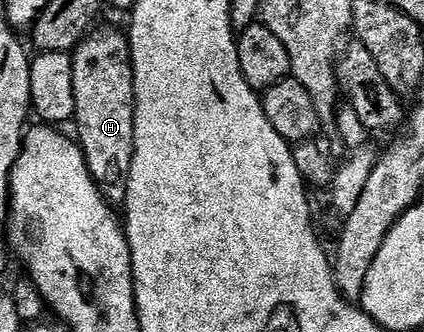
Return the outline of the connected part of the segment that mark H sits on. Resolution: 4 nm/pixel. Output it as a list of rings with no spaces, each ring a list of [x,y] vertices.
[[[105,27],[94,29],[85,36],[85,40],[78,45],[71,55],[73,61],[73,88],[75,89],[75,113],[73,119],[77,123],[76,142],[82,151],[85,152],[85,160],[87,161],[87,169],[91,173],[91,177],[95,181],[95,185],[99,189],[99,193],[106,201],[114,205],[124,204],[127,197],[127,177],[131,173],[131,161],[135,153],[135,109],[133,108],[133,61],[129,58],[129,41],[124,30],[116,31],[113,27]]]

